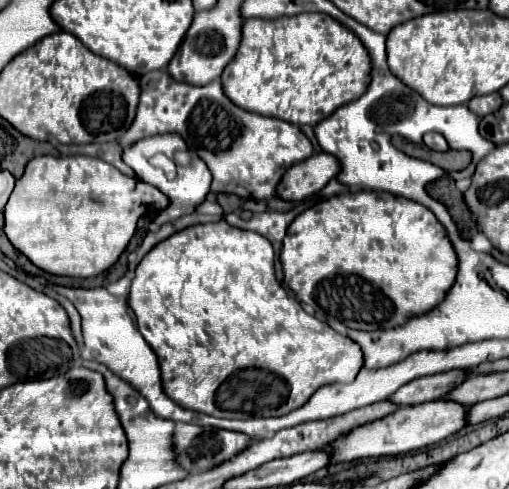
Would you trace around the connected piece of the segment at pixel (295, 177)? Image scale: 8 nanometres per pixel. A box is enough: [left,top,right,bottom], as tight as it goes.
[278,153,340,201]

